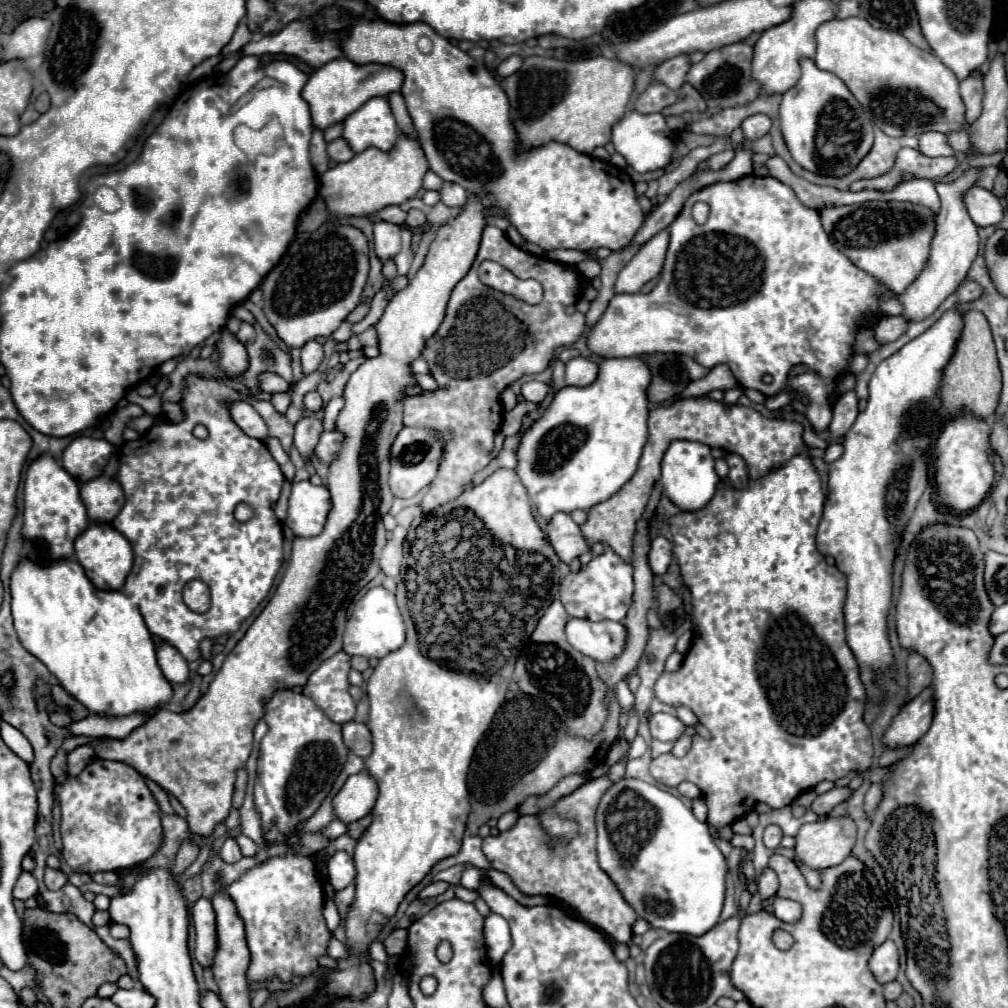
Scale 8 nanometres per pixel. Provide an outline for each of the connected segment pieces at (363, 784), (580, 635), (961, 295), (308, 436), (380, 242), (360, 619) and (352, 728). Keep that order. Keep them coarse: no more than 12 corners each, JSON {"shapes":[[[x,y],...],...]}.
{"shapes":[[[368,771],[350,775],[334,797],[344,823],[366,817],[378,799]],[[570,619],[566,637],[598,663],[616,659],[628,631],[616,621]],[[966,281],[958,289],[958,303],[976,299],[982,289]],[[302,417],[296,423],[294,445],[308,461],[320,433],[322,421]],[[374,225],[374,253],[382,263],[400,253],[400,225]],[[372,587],[344,629],[348,655],[382,659],[404,645],[394,593]],[[350,721],[342,725],[346,747],[358,757],[372,753],[368,725]]]}

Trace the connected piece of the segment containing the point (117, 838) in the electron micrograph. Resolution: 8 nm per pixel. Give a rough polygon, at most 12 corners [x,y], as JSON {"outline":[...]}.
{"outline":[[94,759],[56,793],[62,855],[130,869],[162,839],[144,777]]}

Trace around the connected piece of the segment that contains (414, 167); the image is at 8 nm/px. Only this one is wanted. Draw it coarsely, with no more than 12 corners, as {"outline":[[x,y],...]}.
{"outline":[[420,143],[366,149],[318,177],[336,217],[368,217],[422,187]]}

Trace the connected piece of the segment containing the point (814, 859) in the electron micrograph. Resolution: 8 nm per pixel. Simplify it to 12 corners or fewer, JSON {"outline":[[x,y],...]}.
{"outline":[[848,817],[806,823],[796,857],[820,871],[842,863],[856,841]]}

